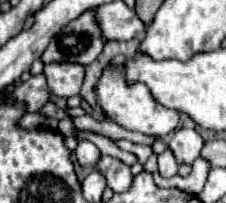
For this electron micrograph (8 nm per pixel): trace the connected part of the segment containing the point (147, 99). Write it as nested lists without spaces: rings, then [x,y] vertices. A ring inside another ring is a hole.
[[[106,65],[102,69],[102,75],[94,87],[96,91],[96,103],[102,107],[106,117],[114,123],[118,123],[124,129],[130,131],[140,131],[144,135],[154,135],[154,137],[166,137],[170,131],[176,129],[180,113],[168,107],[162,107],[150,93],[150,89],[144,83],[126,83],[124,77],[124,65]]]

